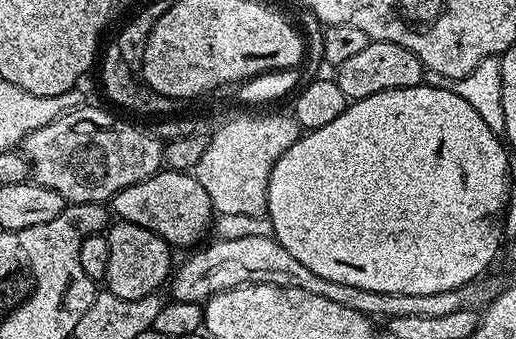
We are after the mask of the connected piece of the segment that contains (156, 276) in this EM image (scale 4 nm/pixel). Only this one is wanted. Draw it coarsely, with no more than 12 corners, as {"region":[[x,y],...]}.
{"region":[[142,226],[107,229],[103,283],[118,298],[159,293],[173,249]]}

